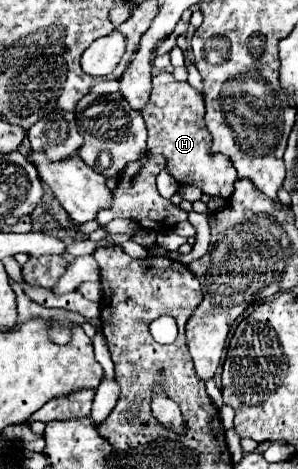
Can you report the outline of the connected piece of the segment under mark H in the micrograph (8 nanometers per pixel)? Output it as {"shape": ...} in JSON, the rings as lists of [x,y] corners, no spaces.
{"shape":[[[170,72],[152,78],[150,102],[140,110],[148,130],[148,152],[164,154],[166,168],[178,184],[200,188],[210,198],[230,198],[238,180],[228,156],[212,152],[212,136],[204,124],[204,98],[188,82],[178,82]]]}

